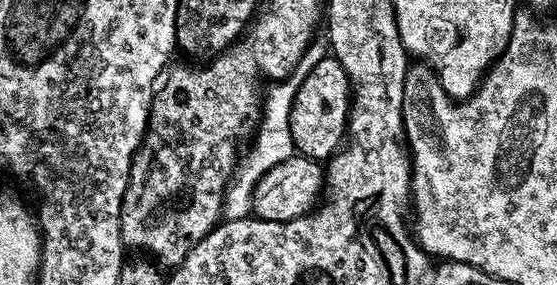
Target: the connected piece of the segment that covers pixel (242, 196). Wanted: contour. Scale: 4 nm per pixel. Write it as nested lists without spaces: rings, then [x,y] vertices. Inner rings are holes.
[[[318,39],[311,43],[308,50],[305,51],[304,57],[297,63],[296,69],[286,80],[275,82],[268,97],[264,99],[262,108],[263,116],[259,120],[259,125],[255,130],[253,139],[254,145],[252,149],[241,158],[235,177],[231,180],[226,191],[226,199],[223,203],[223,216],[226,219],[244,219],[253,212],[255,185],[258,184],[260,177],[268,169],[272,169],[273,165],[279,164],[280,161],[287,160],[288,157],[295,154],[294,142],[291,139],[290,115],[292,101],[299,91],[300,85],[304,81],[304,77],[308,75],[320,63],[320,61],[328,57],[327,44]]]

